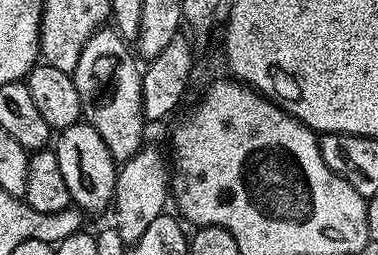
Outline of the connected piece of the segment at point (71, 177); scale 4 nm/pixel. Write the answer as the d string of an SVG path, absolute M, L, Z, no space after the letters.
M86 122L69 125L58 133L53 151L57 154L58 164L61 165L65 186L69 186L72 205L87 214L103 212L106 208L108 211L115 198L117 162L113 154L109 154L109 146L105 146L101 134L97 134L97 130L93 130L93 126Z

